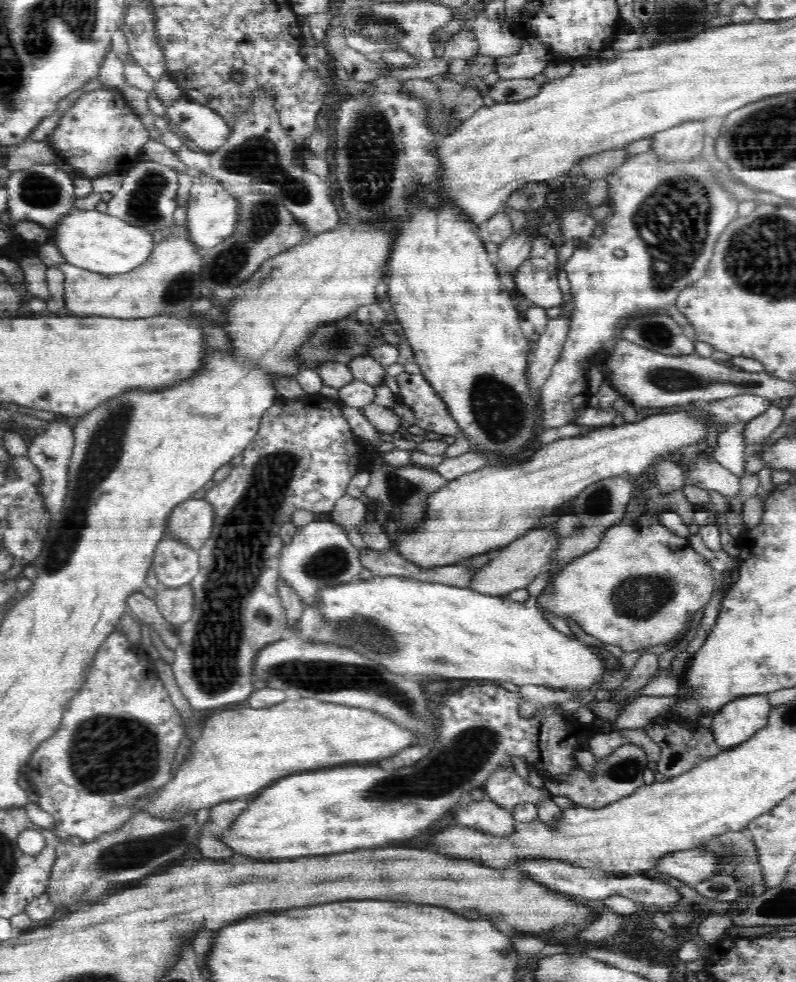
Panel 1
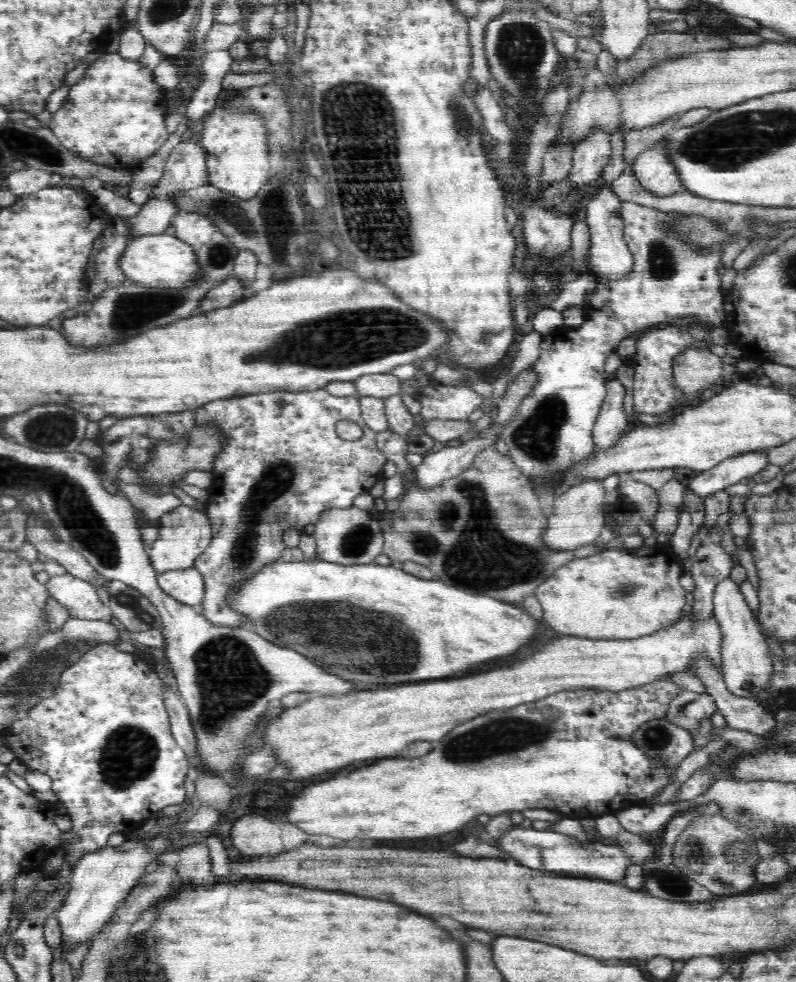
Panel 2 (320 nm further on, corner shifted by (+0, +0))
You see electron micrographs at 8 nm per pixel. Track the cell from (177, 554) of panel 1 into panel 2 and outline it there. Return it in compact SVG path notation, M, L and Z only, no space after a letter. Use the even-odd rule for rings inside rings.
M194 566L184 570L166 570L158 574L159 587L176 601L194 608L203 604L204 577Z

